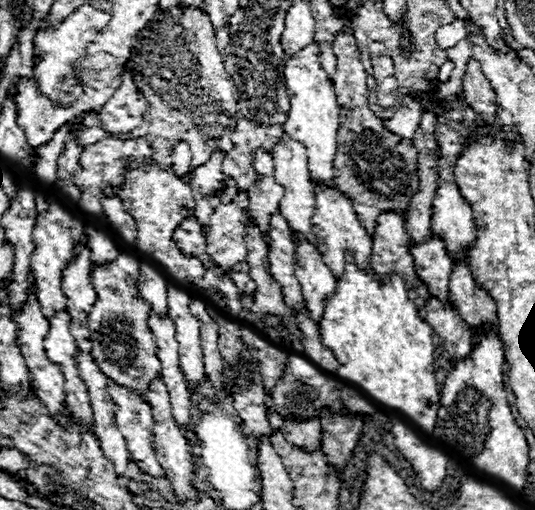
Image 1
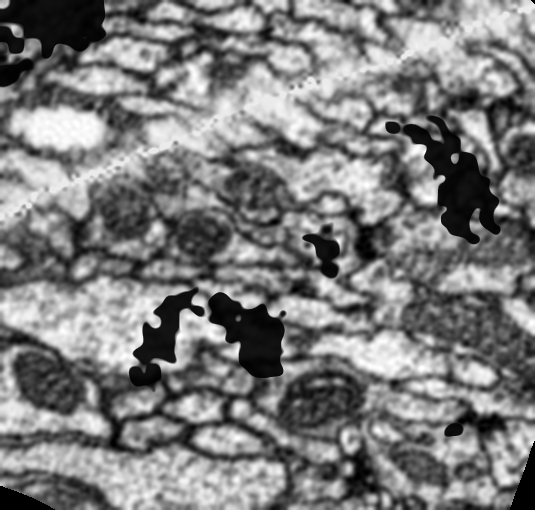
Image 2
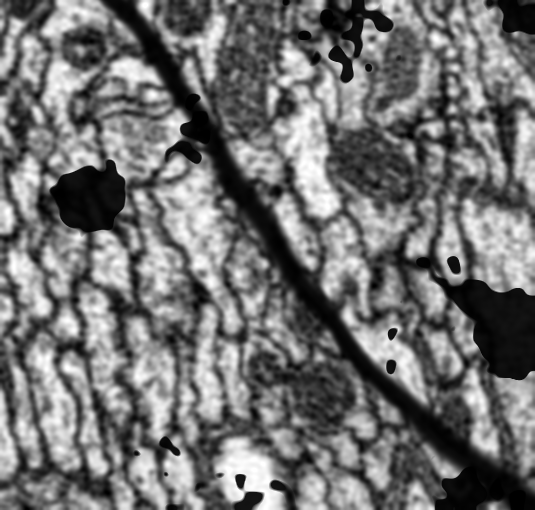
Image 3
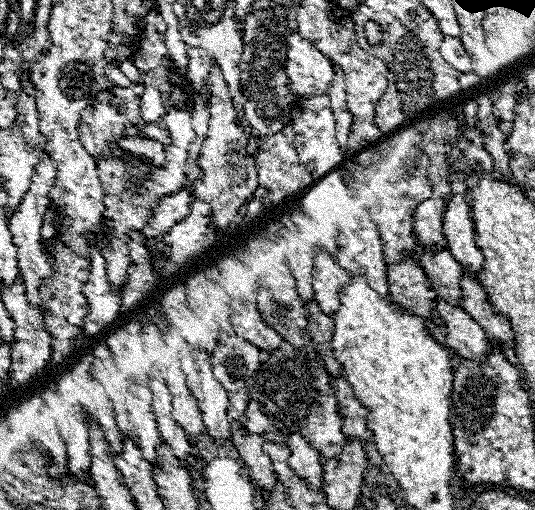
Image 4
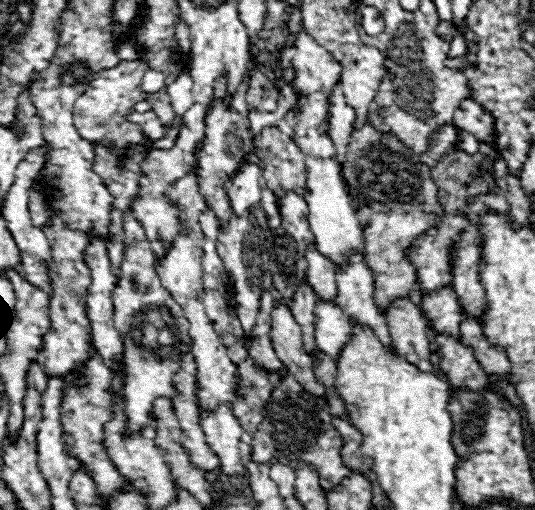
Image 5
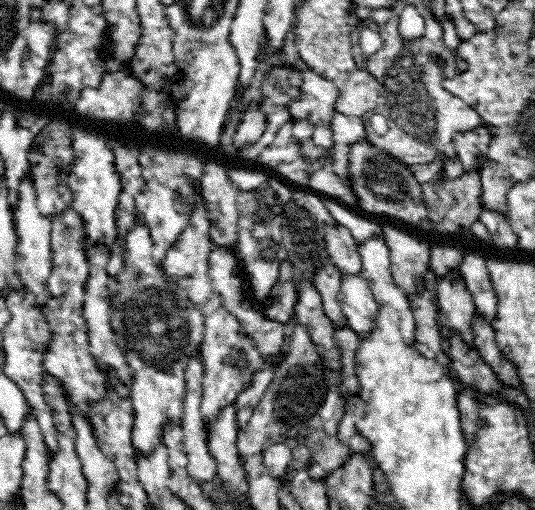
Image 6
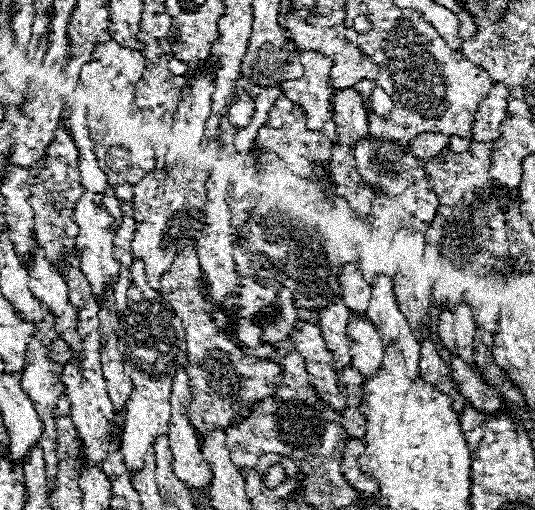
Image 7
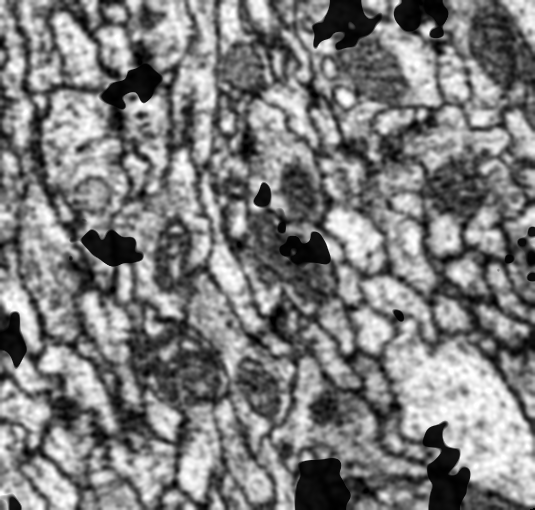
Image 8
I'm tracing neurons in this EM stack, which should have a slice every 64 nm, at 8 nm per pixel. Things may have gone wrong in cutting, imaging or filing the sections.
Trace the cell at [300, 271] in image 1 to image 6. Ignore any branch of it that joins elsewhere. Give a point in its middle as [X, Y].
[359, 303]

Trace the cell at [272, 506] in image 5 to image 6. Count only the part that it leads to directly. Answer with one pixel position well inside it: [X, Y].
[262, 491]

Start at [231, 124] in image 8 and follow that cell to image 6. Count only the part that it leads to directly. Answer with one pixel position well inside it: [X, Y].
[252, 126]

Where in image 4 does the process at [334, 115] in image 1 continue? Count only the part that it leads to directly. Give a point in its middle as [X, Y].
[327, 197]

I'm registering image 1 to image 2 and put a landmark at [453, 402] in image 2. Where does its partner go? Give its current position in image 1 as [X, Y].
[333, 41]

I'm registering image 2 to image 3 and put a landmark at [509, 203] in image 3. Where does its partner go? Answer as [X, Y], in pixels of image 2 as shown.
[243, 503]

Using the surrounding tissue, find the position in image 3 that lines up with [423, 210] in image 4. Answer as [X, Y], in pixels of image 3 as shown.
[415, 239]

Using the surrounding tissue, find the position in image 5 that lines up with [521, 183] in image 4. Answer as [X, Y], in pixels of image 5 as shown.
[532, 207]

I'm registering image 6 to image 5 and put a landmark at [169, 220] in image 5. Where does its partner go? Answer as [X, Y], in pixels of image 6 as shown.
[172, 206]

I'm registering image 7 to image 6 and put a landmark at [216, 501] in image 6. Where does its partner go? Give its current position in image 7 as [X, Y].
[208, 497]

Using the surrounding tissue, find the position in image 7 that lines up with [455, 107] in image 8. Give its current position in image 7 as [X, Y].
[486, 149]

